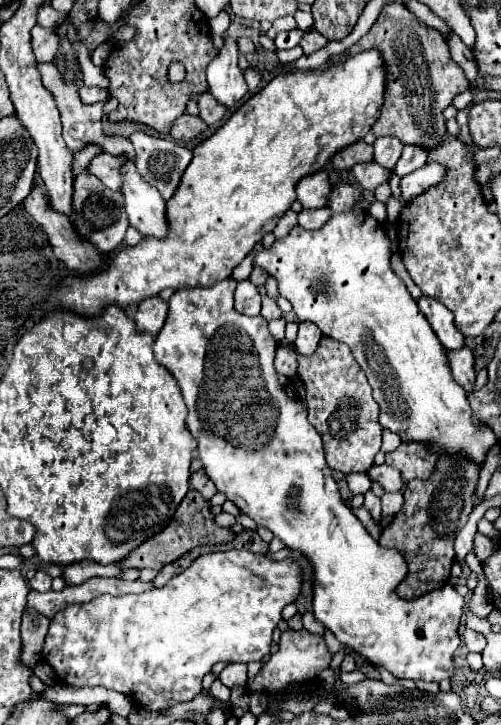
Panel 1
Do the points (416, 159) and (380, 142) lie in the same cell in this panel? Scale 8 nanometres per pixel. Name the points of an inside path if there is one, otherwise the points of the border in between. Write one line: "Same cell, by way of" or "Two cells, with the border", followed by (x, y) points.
Two cells, with the border (393, 172), (393, 169), (395, 169), (395, 165), (397, 165), (399, 159), (401, 158), (404, 146)

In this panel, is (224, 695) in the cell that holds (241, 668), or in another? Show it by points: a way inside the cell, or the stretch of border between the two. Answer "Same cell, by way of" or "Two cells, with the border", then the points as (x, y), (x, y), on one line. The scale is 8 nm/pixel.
Two cells, with the border (218, 678), (221, 680), (221, 683), (225, 685), (225, 687), (229, 687), (229, 689), (231, 689)

